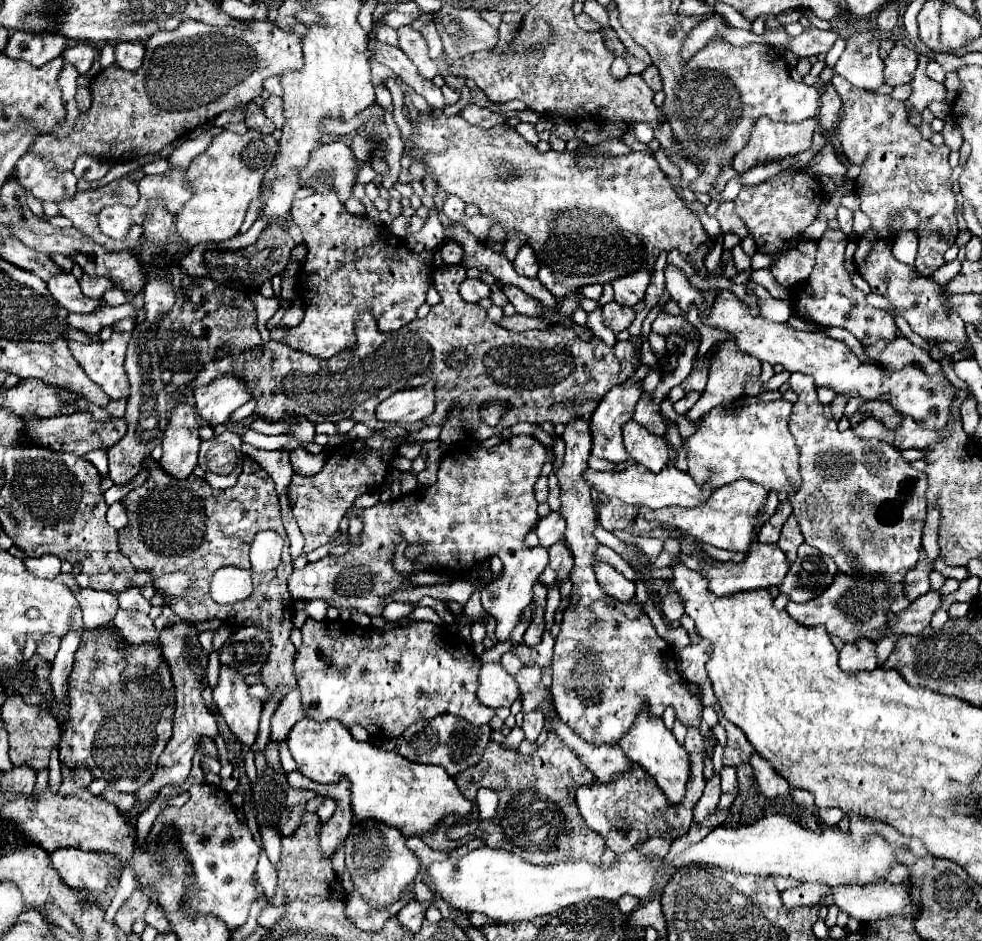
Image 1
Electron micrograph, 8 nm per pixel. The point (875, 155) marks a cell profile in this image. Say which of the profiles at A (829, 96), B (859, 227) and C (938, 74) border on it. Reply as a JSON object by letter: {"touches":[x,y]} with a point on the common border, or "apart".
{"A":{"touches":[841,104]},"B":{"touches":[866,216]},"C":"apart"}

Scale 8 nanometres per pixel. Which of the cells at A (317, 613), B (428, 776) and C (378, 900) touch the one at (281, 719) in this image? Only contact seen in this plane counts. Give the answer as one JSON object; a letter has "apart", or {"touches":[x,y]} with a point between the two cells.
{"A":"apart","B":{"touches":[292,726]},"C":"apart"}

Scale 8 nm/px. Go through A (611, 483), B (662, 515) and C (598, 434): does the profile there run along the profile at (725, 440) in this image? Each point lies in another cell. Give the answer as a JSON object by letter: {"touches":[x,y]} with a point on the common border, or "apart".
{"A":{"touches":[700,483]},"B":{"touches":[748,480]},"C":"apart"}

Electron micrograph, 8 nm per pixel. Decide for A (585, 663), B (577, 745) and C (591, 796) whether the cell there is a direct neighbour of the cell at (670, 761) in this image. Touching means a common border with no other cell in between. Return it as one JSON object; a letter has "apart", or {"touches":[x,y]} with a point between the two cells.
{"A":{"touches":[635,720]},"B":{"touches":[626,754]},"C":{"touches":[658,786]}}

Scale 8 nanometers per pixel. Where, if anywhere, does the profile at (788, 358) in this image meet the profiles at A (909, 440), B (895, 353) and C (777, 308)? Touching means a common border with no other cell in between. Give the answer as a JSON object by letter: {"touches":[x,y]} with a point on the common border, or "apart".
{"A":{"touches":[926,427]},"B":{"touches":[914,365]},"C":{"touches":[772,320]}}

